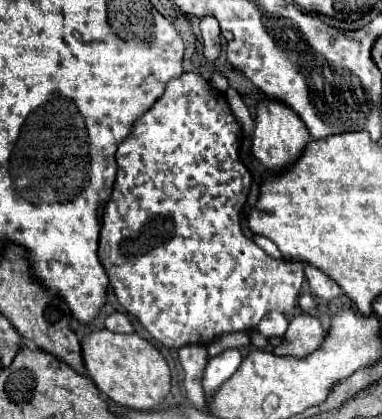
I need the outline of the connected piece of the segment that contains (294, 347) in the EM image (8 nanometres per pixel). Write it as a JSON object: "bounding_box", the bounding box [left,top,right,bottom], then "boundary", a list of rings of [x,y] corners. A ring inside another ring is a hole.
{"bounding_box":[274,314,324,358],"boundary":[[[298,314],[290,320],[288,330],[282,336],[282,344],[274,348],[274,354],[302,358],[314,352],[322,344],[322,338],[324,338],[324,328],[320,320],[312,314]]]}

